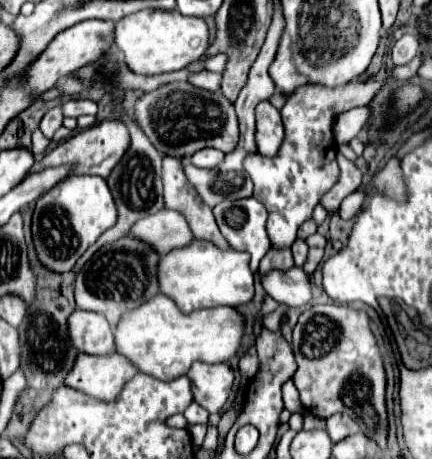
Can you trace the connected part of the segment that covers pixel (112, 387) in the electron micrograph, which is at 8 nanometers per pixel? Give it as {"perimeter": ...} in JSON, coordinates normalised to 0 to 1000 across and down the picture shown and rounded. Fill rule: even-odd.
{"perimeter":[[[185,769],[148,834],[231,874],[259,874],[273,865],[287,834],[315,813],[319,808],[310,804],[310,795],[273,769],[236,778]]]}

